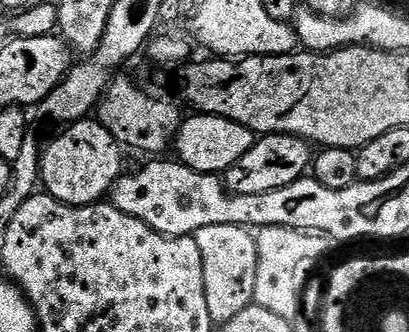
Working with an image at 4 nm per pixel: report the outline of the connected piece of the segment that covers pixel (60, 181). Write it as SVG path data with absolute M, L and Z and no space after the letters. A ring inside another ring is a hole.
M97 119L67 125L50 146L42 149L41 184L45 192L66 205L97 205L113 190L124 172L123 146Z

